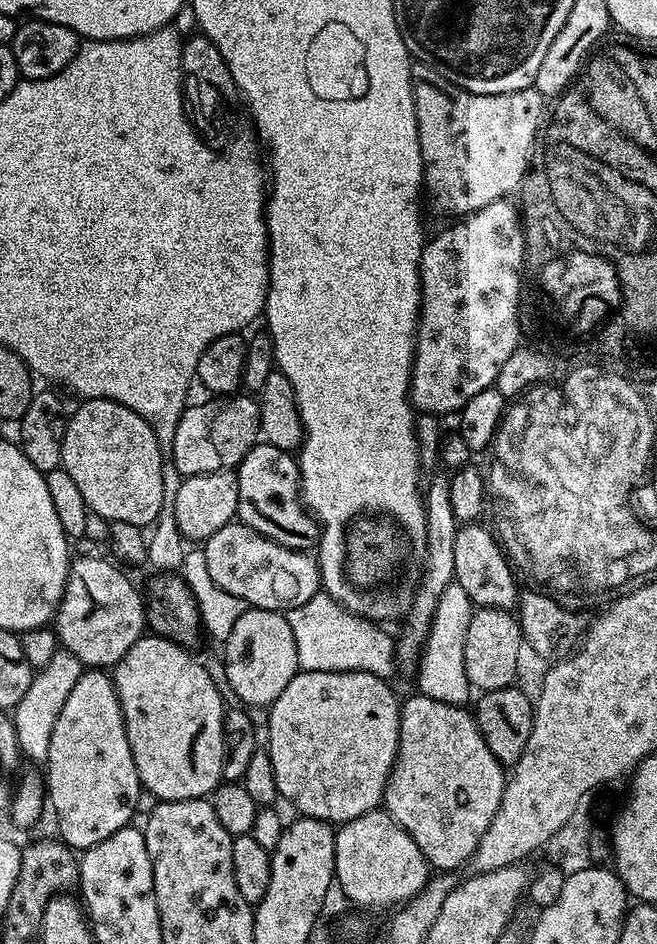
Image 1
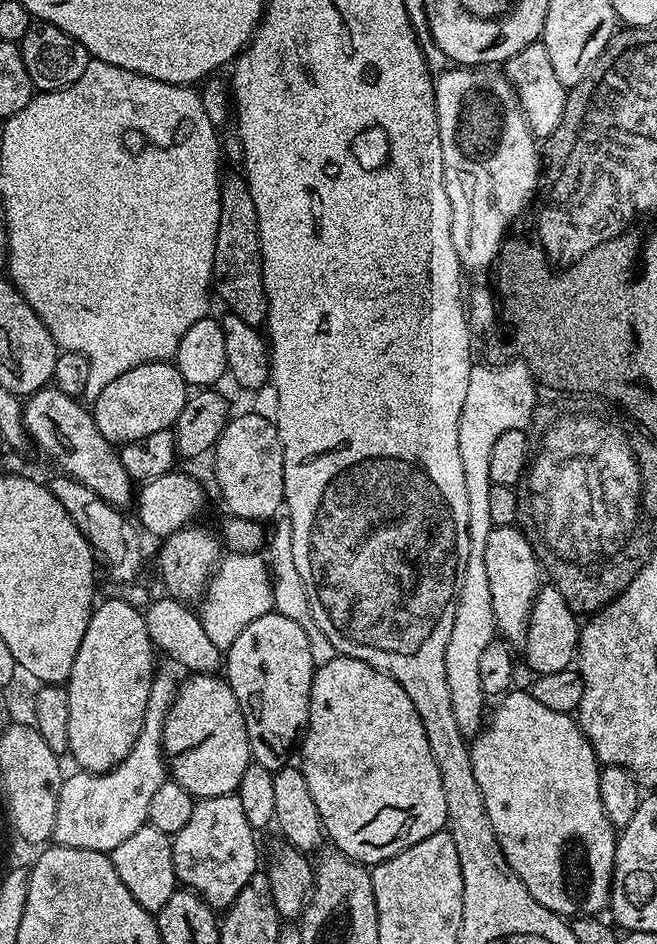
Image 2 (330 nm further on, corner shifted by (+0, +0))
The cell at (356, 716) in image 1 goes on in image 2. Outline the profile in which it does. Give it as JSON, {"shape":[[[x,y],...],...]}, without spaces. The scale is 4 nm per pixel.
{"shape":[[[336,654],[333,655],[330,662],[317,667],[316,671],[312,673],[312,685],[310,686],[308,729],[302,737],[299,752],[298,767],[306,778],[306,786],[310,786],[310,798],[314,798],[314,806],[318,806],[318,814],[320,821],[324,823],[327,839],[337,850],[344,852],[359,864],[365,866],[381,864],[384,860],[394,858],[394,854],[414,846],[414,842],[422,842],[422,838],[430,838],[430,834],[445,831],[448,823],[446,790],[442,790],[442,774],[434,762],[434,754],[430,754],[430,742],[426,742],[426,730],[422,730],[422,718],[418,718],[418,710],[414,706],[414,702],[410,702],[410,694],[406,694],[406,690],[402,690],[400,683],[374,666],[370,666],[358,658]]]}

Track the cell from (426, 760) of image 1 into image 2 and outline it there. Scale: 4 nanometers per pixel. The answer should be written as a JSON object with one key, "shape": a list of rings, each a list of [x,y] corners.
{"shape":[[[509,690],[499,697],[496,713],[487,717],[486,723],[474,736],[471,737],[468,749],[469,760],[472,763],[474,778],[478,780],[478,786],[484,795],[486,814],[490,814],[490,826],[494,826],[494,834],[502,846],[502,854],[506,854],[506,862],[518,874],[518,878],[530,890],[530,894],[546,910],[557,912],[565,918],[575,918],[581,913],[585,916],[596,916],[600,911],[608,908],[608,899],[612,896],[612,871],[614,870],[614,854],[616,853],[617,829],[612,827],[612,820],[606,818],[602,806],[602,796],[598,790],[600,781],[601,763],[596,759],[590,742],[584,737],[579,723],[569,713],[549,710],[542,706],[538,698],[534,698],[531,691],[516,692]]]}

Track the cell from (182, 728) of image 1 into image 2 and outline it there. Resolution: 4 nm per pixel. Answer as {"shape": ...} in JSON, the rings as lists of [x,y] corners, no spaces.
{"shape":[[[192,674],[187,677],[188,681],[181,683],[176,690],[176,697],[170,706],[170,710],[166,714],[166,722],[164,723],[164,759],[167,767],[170,769],[170,776],[175,783],[184,787],[187,792],[194,798],[207,798],[210,796],[230,796],[235,793],[238,782],[242,782],[242,770],[246,770],[246,766],[252,760],[252,747],[248,741],[246,734],[246,722],[242,714],[242,706],[238,706],[238,698],[234,698],[234,690],[227,682],[227,679],[221,678],[216,674]]]}

